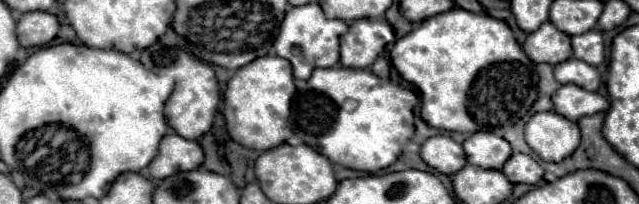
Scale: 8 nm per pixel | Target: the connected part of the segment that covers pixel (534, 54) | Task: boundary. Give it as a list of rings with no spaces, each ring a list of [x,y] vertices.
[[[544,22],[536,32],[530,32],[524,42],[524,52],[534,62],[560,64],[572,58],[570,36],[560,32],[552,22]]]

